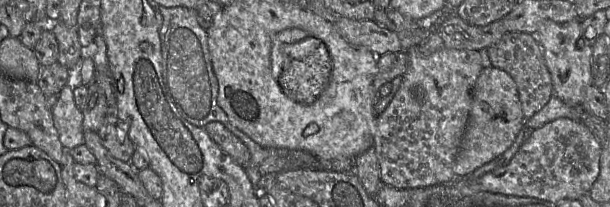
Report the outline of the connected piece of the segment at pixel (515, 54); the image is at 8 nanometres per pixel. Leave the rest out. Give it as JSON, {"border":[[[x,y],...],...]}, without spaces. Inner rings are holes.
{"border":[[[508,32],[487,48],[492,66],[506,71],[515,81],[525,119],[539,112],[550,100],[553,84],[545,64],[543,51],[536,35],[524,32]]]}

